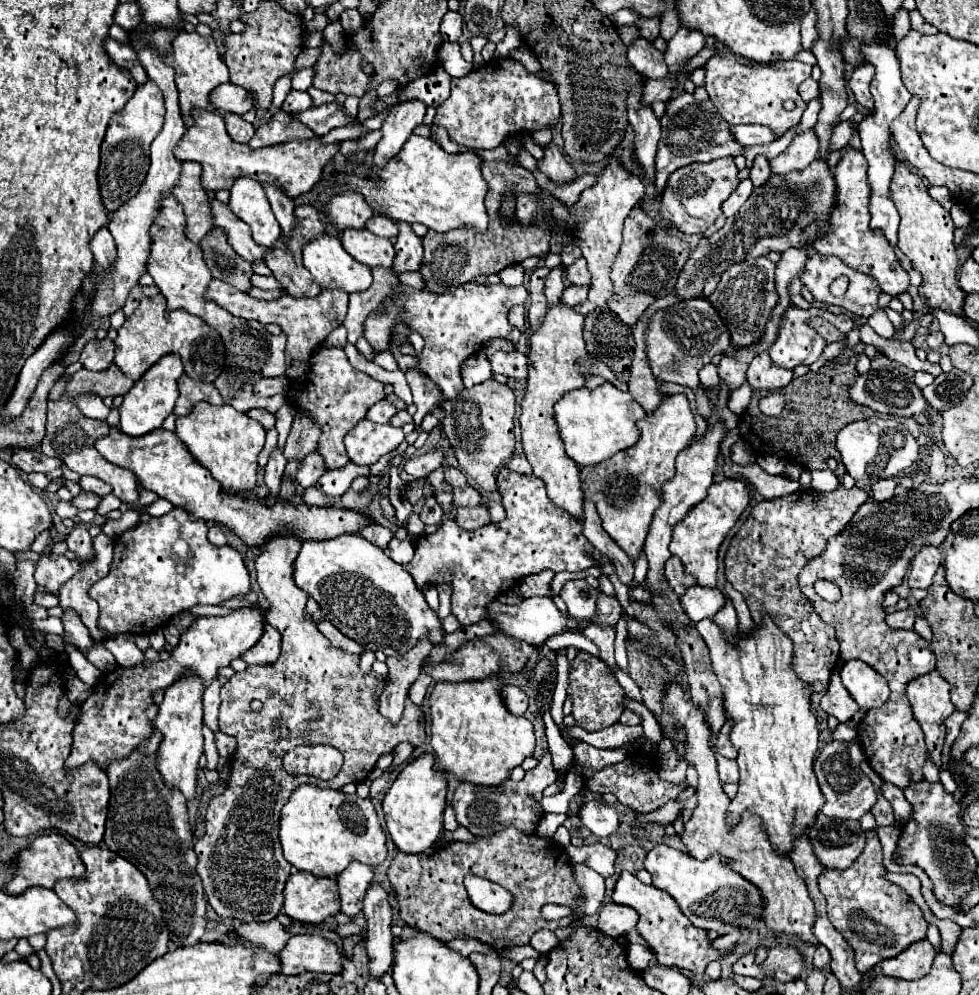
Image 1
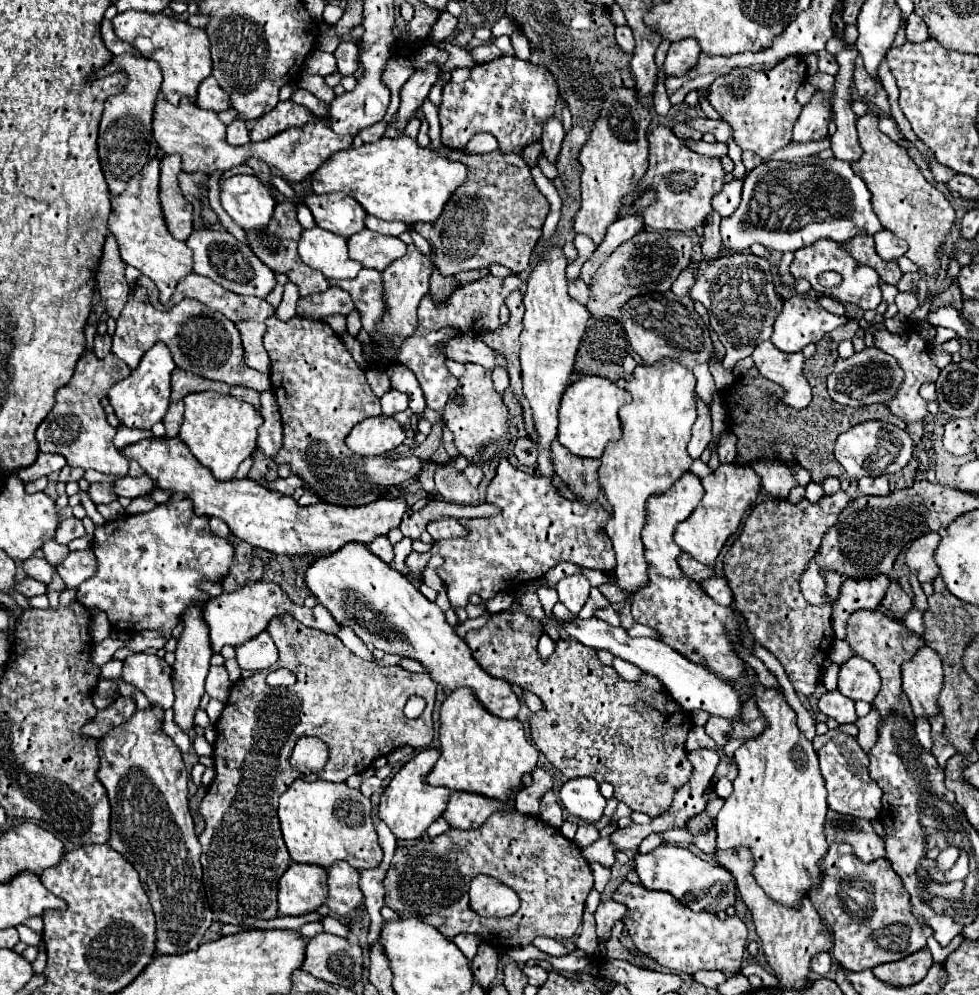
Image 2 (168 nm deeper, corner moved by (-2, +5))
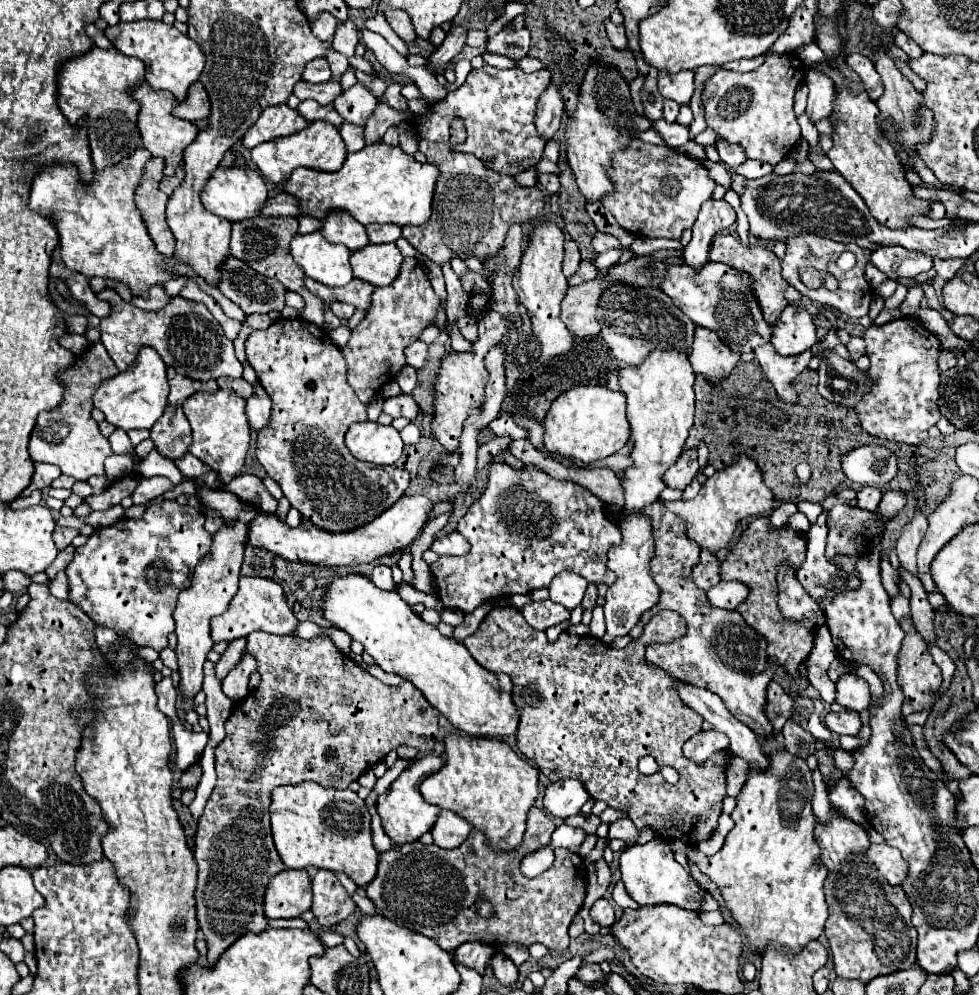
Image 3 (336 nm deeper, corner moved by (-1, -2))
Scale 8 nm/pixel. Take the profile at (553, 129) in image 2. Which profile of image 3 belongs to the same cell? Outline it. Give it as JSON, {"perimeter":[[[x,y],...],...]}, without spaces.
{"perimeter":[[[550,84],[550,88],[542,94],[542,100],[538,100],[538,112],[534,118],[536,130],[544,140],[552,140],[554,134],[560,128],[560,120],[564,114],[562,98],[558,96],[558,90]]]}

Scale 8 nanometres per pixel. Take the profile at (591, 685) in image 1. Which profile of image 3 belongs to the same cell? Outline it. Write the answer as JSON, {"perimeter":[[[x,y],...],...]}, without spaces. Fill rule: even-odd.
{"perimeter":[[[498,606],[494,608],[486,618],[484,622],[480,624],[480,628],[468,636],[464,640],[464,646],[468,648],[468,652],[472,654],[472,658],[484,666],[486,670],[490,672],[506,672],[512,682],[514,682],[514,704],[518,708],[518,714],[520,714],[520,726],[518,726],[518,732],[516,732],[516,740],[518,740],[518,750],[532,762],[540,768],[540,772],[544,772],[544,776],[550,780],[550,782],[556,782],[556,780],[564,780],[564,778],[578,778],[582,780],[582,784],[586,784],[586,790],[590,792],[590,796],[594,800],[604,800],[610,808],[616,808],[616,810],[624,810],[630,814],[630,820],[636,824],[636,828],[660,828],[664,826],[666,818],[678,818],[682,822],[682,834],[686,838],[690,838],[690,844],[696,844],[698,840],[704,840],[712,834],[712,830],[716,828],[718,824],[718,816],[722,814],[722,800],[726,796],[726,784],[722,780],[722,752],[716,752],[706,764],[694,764],[692,760],[688,760],[684,754],[682,754],[682,746],[686,744],[688,738],[692,738],[696,732],[702,730],[702,716],[698,716],[692,708],[686,708],[686,704],[682,704],[680,696],[676,694],[676,688],[674,688],[674,682],[670,680],[670,674],[654,664],[648,664],[646,658],[644,658],[644,650],[646,650],[646,644],[652,644],[652,642],[670,642],[670,640],[676,640],[678,636],[682,636],[682,632],[686,632],[686,626],[682,624],[682,618],[676,614],[676,612],[658,612],[648,624],[646,624],[646,632],[642,634],[642,638],[638,640],[632,640],[624,650],[614,650],[614,648],[606,648],[606,644],[602,644],[602,640],[596,640],[594,636],[586,634],[586,636],[574,636],[574,634],[568,634],[568,632],[562,632],[558,636],[558,640],[554,644],[550,644],[546,640],[546,634],[544,632],[538,632],[534,630],[520,612],[514,612],[514,608],[510,606]],[[642,756],[652,756],[656,758],[656,762],[660,766],[674,766],[678,772],[680,772],[680,780],[678,784],[668,784],[660,772],[656,774],[650,774],[650,776],[644,776],[638,772],[638,760]]]}

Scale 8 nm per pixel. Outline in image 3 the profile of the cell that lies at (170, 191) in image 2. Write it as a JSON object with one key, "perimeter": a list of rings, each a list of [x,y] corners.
{"perimeter":[[[154,158],[142,176],[142,186],[138,186],[138,208],[142,208],[142,218],[146,220],[146,228],[158,248],[168,256],[174,254],[176,238],[166,222],[166,204],[168,196],[160,190],[160,180],[164,178],[164,160]]]}

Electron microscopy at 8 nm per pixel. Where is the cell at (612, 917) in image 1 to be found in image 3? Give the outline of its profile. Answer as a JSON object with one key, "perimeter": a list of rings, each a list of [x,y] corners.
{"perimeter":[[[600,898],[600,900],[594,902],[594,906],[590,908],[590,916],[600,926],[612,926],[614,924],[614,908],[604,898]]]}

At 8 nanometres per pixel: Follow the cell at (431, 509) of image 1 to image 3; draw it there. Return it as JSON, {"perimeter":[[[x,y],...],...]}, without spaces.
{"perimeter":[[[450,532],[442,538],[436,538],[434,544],[432,544],[432,550],[438,554],[438,556],[462,556],[470,550],[470,544],[468,540],[458,534],[458,532]]]}

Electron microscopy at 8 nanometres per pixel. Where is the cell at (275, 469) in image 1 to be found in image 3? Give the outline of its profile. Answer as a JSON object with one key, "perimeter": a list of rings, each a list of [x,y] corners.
{"perimeter":[[[256,386],[254,388],[254,394],[246,402],[246,414],[248,414],[250,428],[254,432],[260,432],[262,428],[266,428],[270,424],[272,400],[270,400],[270,396],[266,394],[266,390],[262,386]]]}

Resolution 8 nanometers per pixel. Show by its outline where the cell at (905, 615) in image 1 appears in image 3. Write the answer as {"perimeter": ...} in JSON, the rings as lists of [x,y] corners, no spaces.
{"perimeter":[[[882,558],[880,568],[882,568],[882,584],[884,584],[884,590],[888,592],[890,598],[898,596],[898,592],[900,592],[900,590],[898,590],[898,582],[900,582],[898,572],[890,566],[890,562],[888,562],[886,558]]]}

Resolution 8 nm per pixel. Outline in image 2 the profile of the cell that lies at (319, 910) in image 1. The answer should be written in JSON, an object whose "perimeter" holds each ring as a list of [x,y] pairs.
{"perimeter":[[[291,863],[277,885],[281,915],[303,915],[323,905],[327,897],[327,873],[317,865]]]}

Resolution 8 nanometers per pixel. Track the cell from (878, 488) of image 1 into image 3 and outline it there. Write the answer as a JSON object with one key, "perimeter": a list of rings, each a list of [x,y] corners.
{"perimeter":[[[866,486],[858,492],[858,506],[860,508],[866,508],[866,510],[876,510],[878,504],[882,500],[882,492],[880,488],[874,488],[874,486]]]}

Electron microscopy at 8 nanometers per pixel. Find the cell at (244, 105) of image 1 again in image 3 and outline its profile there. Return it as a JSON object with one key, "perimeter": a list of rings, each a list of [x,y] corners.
{"perimeter":[[[194,82],[190,86],[188,98],[182,104],[178,104],[178,108],[174,110],[174,116],[184,118],[184,120],[192,120],[192,122],[210,116],[210,98],[208,98],[202,82]]]}

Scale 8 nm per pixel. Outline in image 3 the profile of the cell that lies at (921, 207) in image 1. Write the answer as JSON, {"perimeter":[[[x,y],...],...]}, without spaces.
{"perimeter":[[[846,64],[840,68],[828,68],[828,76],[834,80],[838,88],[838,96],[834,100],[832,124],[834,124],[834,146],[828,152],[834,168],[852,184],[852,188],[864,198],[870,214],[886,228],[910,228],[912,216],[928,216],[932,210],[932,202],[920,200],[912,192],[912,184],[906,180],[906,172],[898,162],[898,154],[884,138],[878,126],[878,106],[870,100],[856,72],[852,72]]]}

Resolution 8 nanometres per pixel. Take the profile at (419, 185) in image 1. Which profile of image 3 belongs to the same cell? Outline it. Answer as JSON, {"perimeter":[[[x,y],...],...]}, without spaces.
{"perimeter":[[[372,144],[346,156],[344,166],[338,172],[318,172],[298,168],[290,182],[284,184],[286,192],[298,198],[306,216],[322,218],[328,210],[346,210],[360,224],[398,224],[398,226],[422,226],[430,220],[432,198],[438,180],[438,168],[434,164],[420,164],[400,146]]]}

